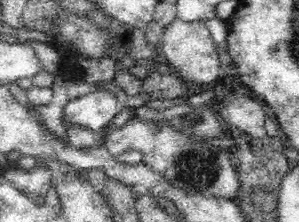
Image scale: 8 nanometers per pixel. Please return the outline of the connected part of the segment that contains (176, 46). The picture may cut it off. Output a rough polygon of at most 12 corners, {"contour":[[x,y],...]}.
{"contour":[[176,17],[159,56],[187,84],[220,82],[217,45],[203,20]]}

